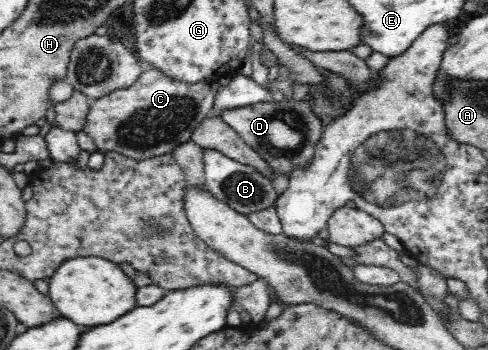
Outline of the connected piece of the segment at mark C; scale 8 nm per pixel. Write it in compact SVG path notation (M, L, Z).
M153 67L143 71L134 85L93 101L83 131L102 153L117 152L132 159L171 154L176 147L191 140L196 127L212 115L220 86L216 79L198 83L178 81Z

